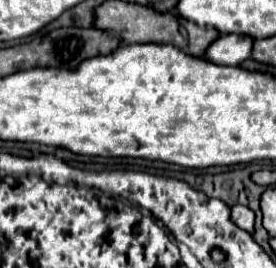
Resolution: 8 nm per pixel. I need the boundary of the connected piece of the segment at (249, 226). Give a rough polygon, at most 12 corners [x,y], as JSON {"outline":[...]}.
{"outline":[[232,207],[232,221],[240,229],[254,231],[254,211]]}

